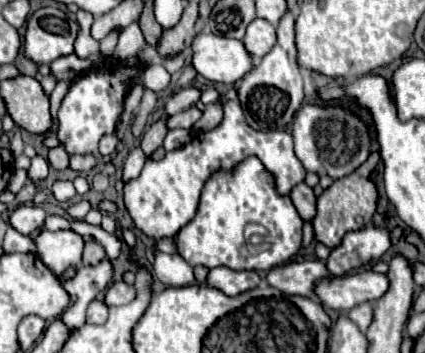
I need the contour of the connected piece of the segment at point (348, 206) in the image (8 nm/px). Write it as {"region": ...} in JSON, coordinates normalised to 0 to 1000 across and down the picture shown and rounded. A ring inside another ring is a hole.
{"region":[[[878,431],[868,442],[868,459],[859,470],[840,476],[831,493],[788,510],[751,561],[746,561],[746,612],[736,618],[736,663],[741,686],[765,691],[769,703],[793,703],[812,669],[816,652],[845,652],[859,635],[873,629],[873,612],[882,606],[882,572],[887,572],[887,538],[882,521],[868,510],[868,493],[882,482],[892,459],[892,431]]]}

